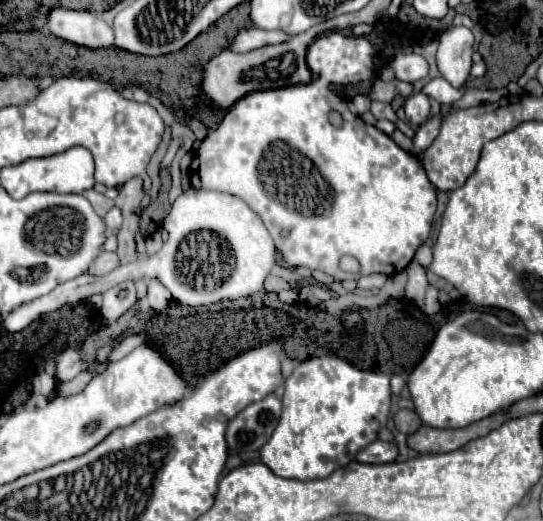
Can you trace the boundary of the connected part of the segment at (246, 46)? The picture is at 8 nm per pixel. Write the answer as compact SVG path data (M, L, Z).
M250 27L250 29L238 31L238 35L234 37L234 41L230 45L230 51L234 51L234 53L248 53L248 51L254 51L254 49L264 47L264 45L282 43L286 39L290 39L290 35L286 35L282 31L262 31L262 29Z

